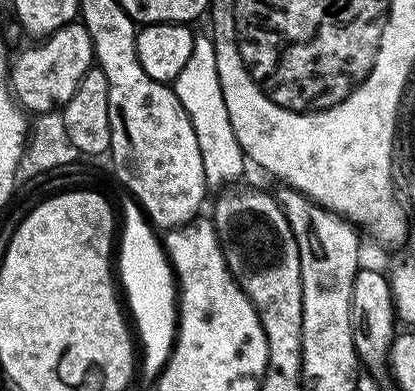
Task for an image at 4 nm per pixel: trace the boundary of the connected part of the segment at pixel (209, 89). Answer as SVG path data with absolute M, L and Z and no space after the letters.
M196 35L193 54L189 54L189 62L185 62L181 74L177 74L173 87L181 106L185 106L185 114L189 114L189 122L193 122L193 134L197 134L197 146L201 146L208 189L223 190L234 185L243 172L245 157L237 142L237 134L233 134L233 122L229 122L225 94L221 94L221 78L217 74L217 50L210 35Z

